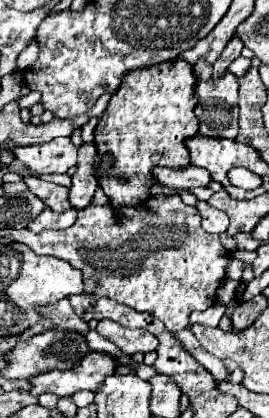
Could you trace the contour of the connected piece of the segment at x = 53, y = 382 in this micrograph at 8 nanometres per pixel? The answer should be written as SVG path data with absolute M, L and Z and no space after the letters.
M87 353L77 367L69 371L47 371L31 379L33 395L41 395L45 391L55 393L57 397L73 395L77 391L97 391L107 375L115 375L121 363L107 353Z

